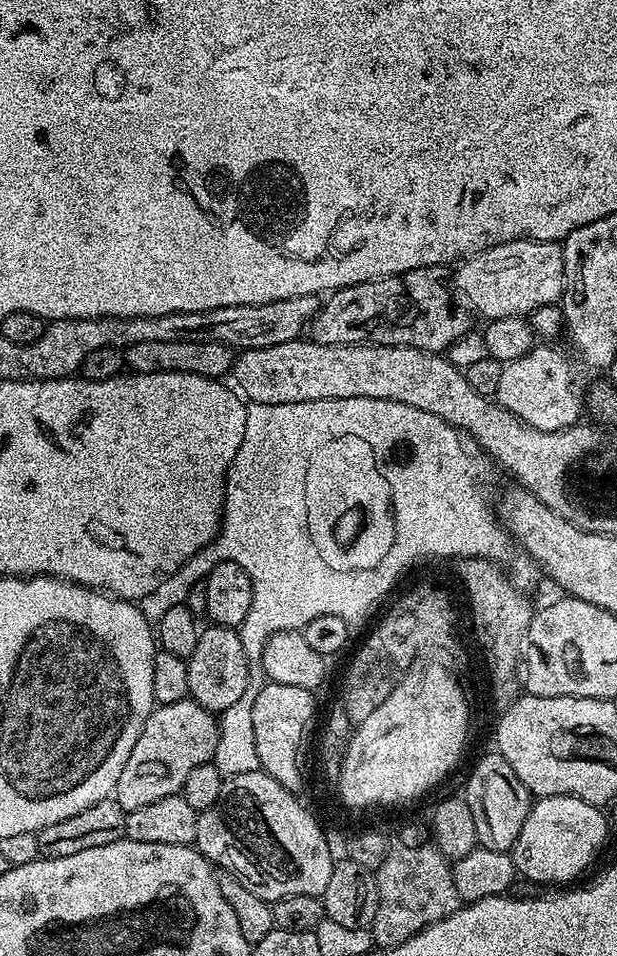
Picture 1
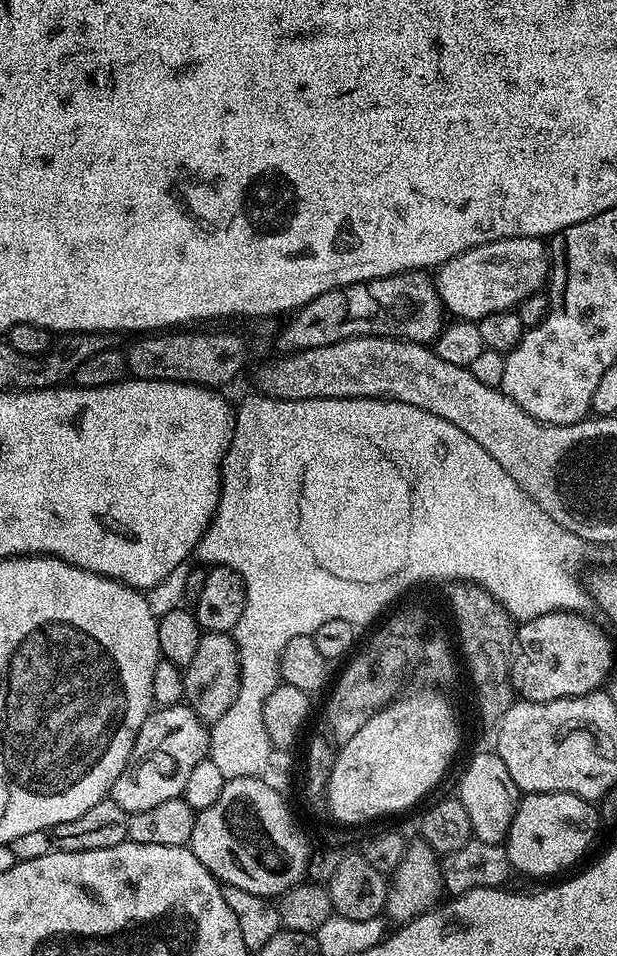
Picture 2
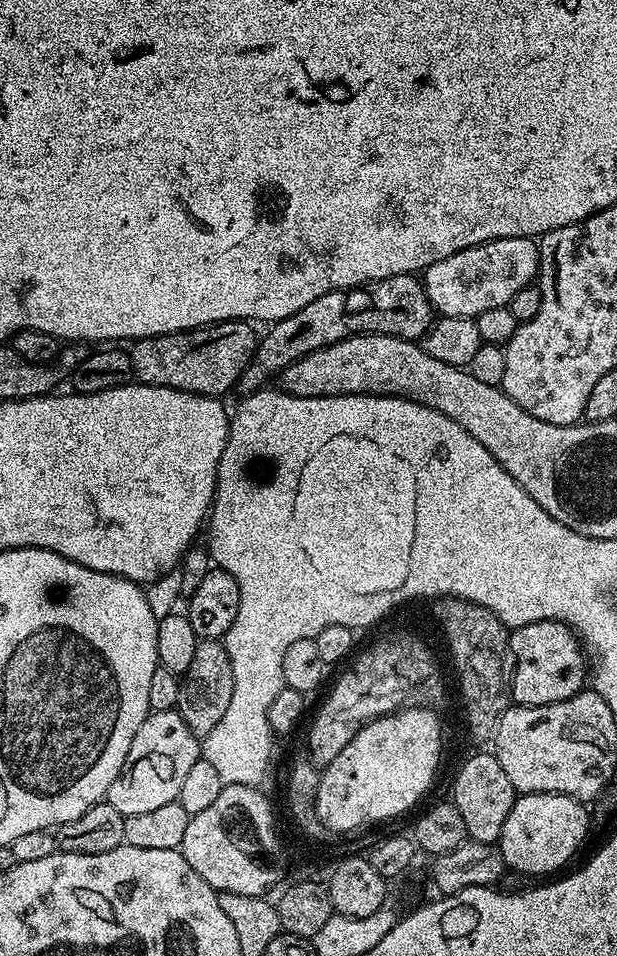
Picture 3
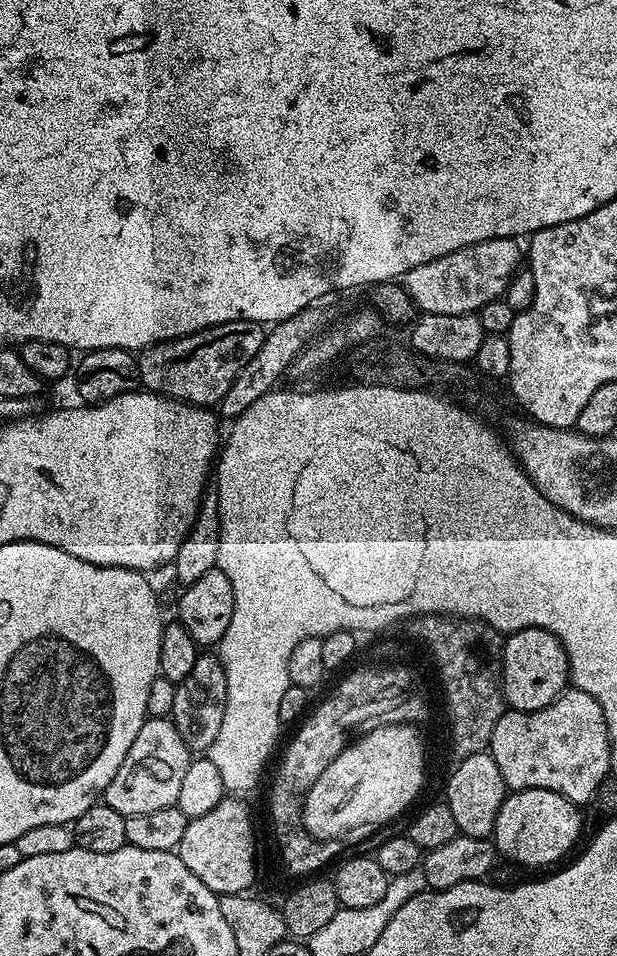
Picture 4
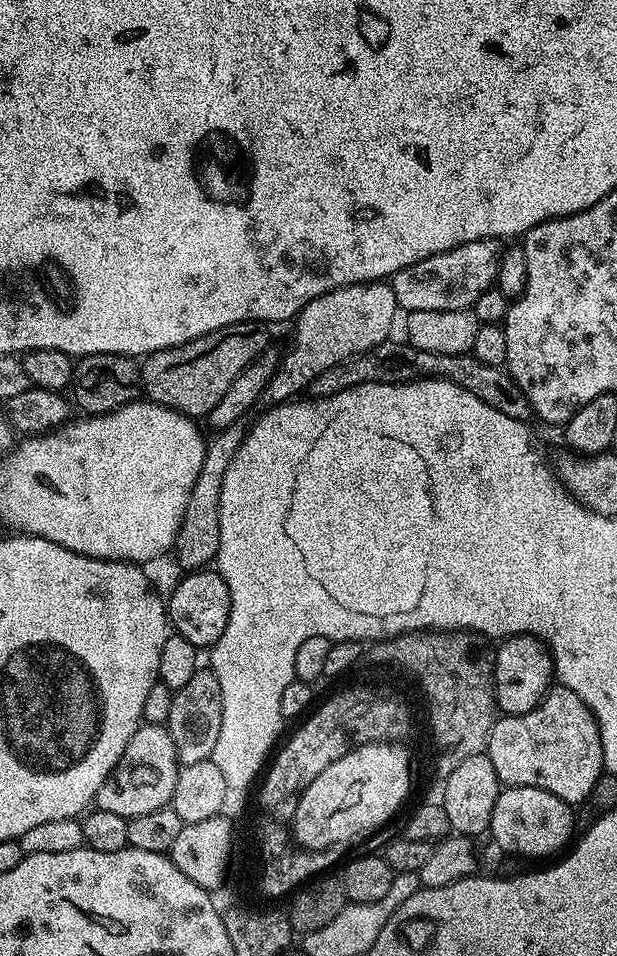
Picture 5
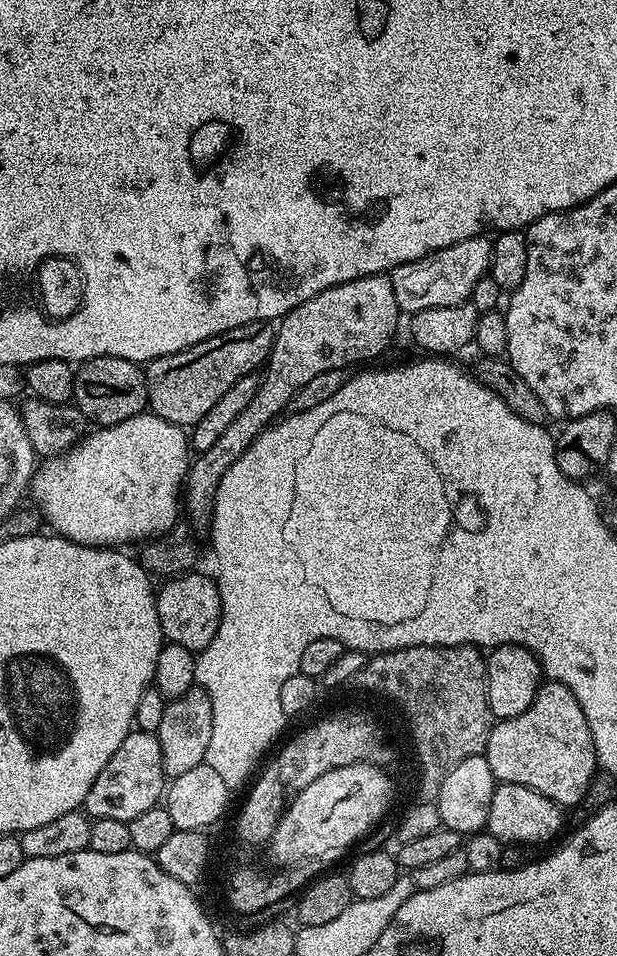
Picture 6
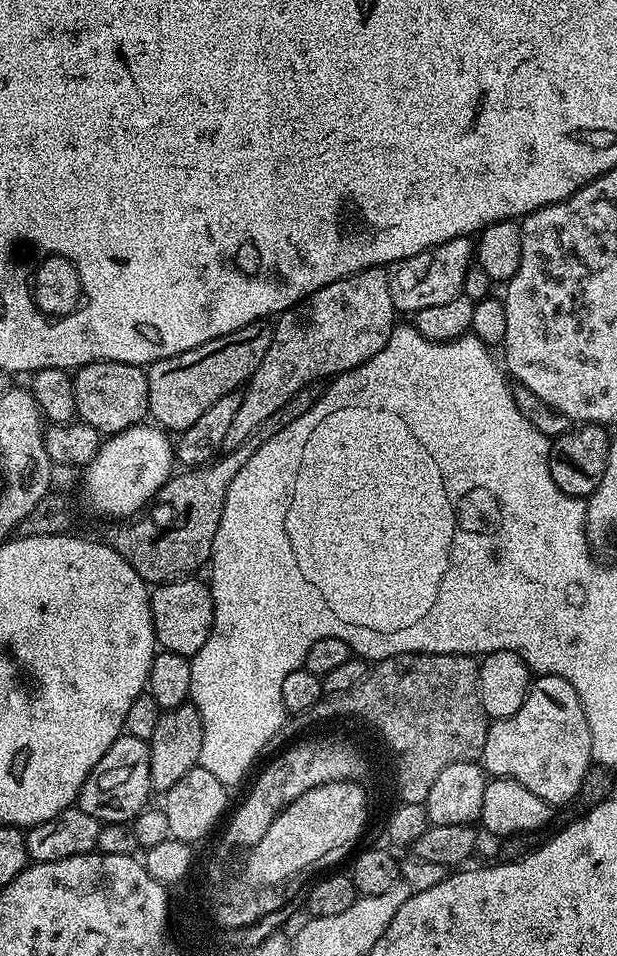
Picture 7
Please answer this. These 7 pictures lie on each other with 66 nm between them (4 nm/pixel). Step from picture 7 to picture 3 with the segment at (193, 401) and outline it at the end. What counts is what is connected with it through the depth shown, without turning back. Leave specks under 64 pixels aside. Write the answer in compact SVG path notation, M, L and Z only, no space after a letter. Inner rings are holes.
M223 320L220 324L213 324L202 328L193 328L191 332L171 332L165 336L147 336L141 340L135 341L131 345L130 355L132 358L132 375L141 384L149 384L150 386L166 386L174 390L182 390L183 392L195 392L197 396L214 396L223 397L223 392L228 392L231 388L235 389L240 382L240 375L246 370L246 366L252 361L252 355L256 353L258 343L258 332L255 332L253 325L247 320Z

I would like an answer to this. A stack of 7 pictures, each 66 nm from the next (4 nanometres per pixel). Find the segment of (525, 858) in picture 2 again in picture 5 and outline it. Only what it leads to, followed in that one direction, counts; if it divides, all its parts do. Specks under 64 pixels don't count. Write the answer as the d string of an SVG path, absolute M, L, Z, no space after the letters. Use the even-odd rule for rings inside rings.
M505 787L494 802L494 814L490 814L488 832L504 854L519 853L521 857L548 856L556 852L572 836L573 805L541 788Z

